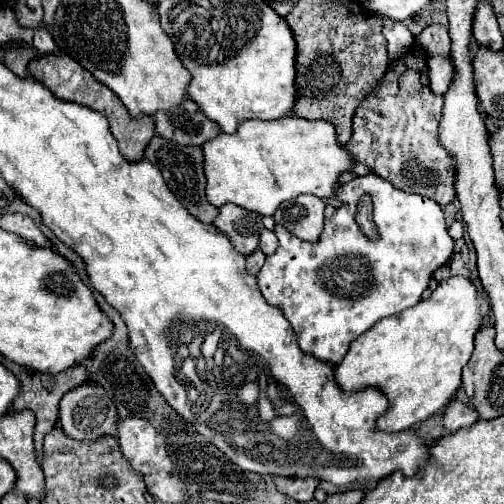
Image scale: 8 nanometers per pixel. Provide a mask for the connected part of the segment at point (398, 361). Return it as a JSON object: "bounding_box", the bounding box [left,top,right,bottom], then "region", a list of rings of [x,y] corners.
{"bounding_box":[335,276,493,432],"region":[[[451,276],[449,280],[439,282],[439,286],[431,292],[427,300],[421,300],[415,308],[401,312],[399,316],[383,318],[373,328],[369,328],[363,336],[359,336],[341,364],[337,364],[335,380],[345,390],[361,390],[375,386],[385,392],[389,398],[389,410],[379,418],[377,428],[387,432],[407,430],[417,422],[437,414],[447,404],[455,400],[455,394],[461,386],[461,370],[469,362],[475,346],[475,334],[485,326],[493,324],[491,304],[485,290],[477,290],[477,286],[465,276]]]}

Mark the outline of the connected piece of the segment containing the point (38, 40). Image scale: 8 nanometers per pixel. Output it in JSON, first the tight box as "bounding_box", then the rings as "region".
{"bounding_box":[33,28,55,54],"region":[[[37,28],[35,30],[35,38],[33,38],[33,46],[39,54],[51,54],[55,52],[55,42],[51,38],[51,34],[45,28]]]}

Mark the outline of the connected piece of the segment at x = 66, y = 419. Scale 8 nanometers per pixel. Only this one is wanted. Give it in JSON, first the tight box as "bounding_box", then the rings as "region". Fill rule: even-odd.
{"bounding_box":[59,382,117,440],"region":[[[87,382],[71,392],[67,392],[61,398],[61,414],[59,414],[59,422],[63,432],[73,438],[73,440],[99,440],[101,436],[113,436],[117,440],[117,408],[113,404],[113,400],[107,396],[107,392],[93,382]]]}

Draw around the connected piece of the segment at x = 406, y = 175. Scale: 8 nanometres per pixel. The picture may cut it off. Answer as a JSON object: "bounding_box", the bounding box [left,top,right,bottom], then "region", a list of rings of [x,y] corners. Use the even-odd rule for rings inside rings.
{"bounding_box":[347,44,455,206],"region":[[[411,44],[379,80],[377,88],[361,102],[353,116],[353,136],[347,150],[357,162],[369,166],[377,176],[389,180],[403,192],[423,194],[439,206],[455,200],[455,166],[453,156],[439,142],[439,120],[443,96],[433,94],[429,86],[427,54]]]}

